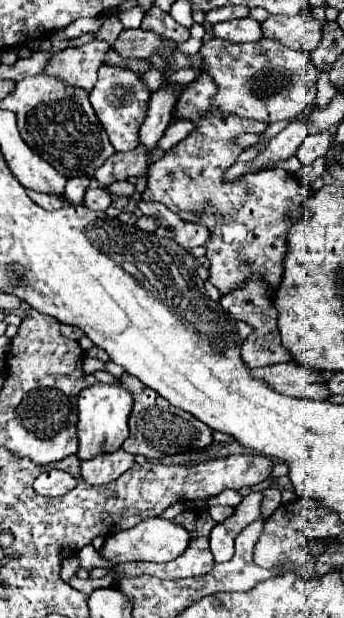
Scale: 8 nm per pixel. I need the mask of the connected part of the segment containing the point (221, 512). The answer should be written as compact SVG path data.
M214 505L214 507L210 507L208 511L210 511L210 515L212 515L212 519L214 519L216 523L222 523L222 521L226 521L226 519L228 519L228 517L234 513L234 507Z

